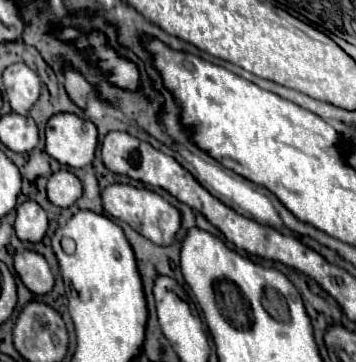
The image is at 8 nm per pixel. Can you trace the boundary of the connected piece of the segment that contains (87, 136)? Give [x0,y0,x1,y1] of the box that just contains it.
[45,114,97,168]

